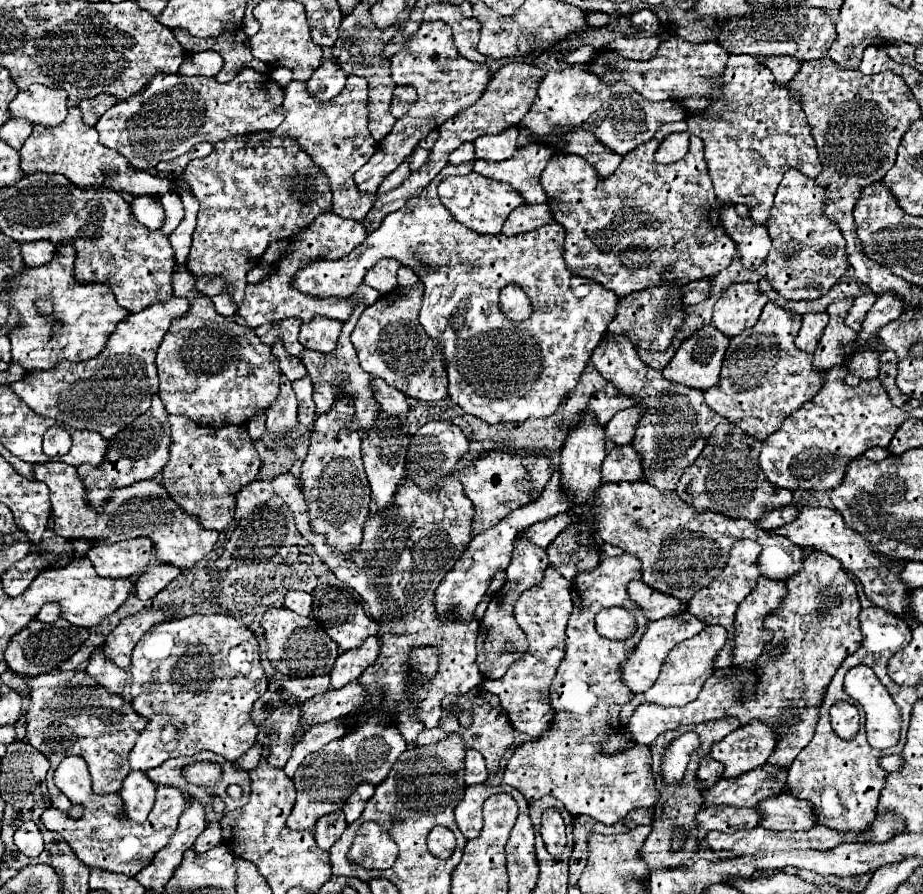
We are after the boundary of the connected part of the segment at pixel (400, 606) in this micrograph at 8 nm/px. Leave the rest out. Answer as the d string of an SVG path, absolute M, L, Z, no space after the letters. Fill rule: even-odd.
M283 474L283 476L277 476L277 478L269 478L269 480L255 478L253 482L241 486L241 490L233 496L235 498L235 516L233 518L235 520L247 518L249 514L253 514L259 506L263 506L273 496L281 496L285 500L285 504L289 506L289 510L295 516L295 526L297 526L299 534L313 544L317 556L333 570L333 574L341 582L345 580L355 592L361 594L361 598L369 606L369 614L377 620L377 624L380 626L381 642L383 642L381 644L381 654L379 654L377 662L369 666L359 678L361 686L367 688L367 696L365 696L365 702L361 706L357 706L357 710L353 710L353 714L347 716L347 728L355 730L357 726L361 726L369 718L377 718L379 722L383 722L387 726L395 726L397 706L403 704L403 702L411 704L409 710L421 724L429 726L429 728L437 726L439 716L441 716L441 698L443 696L447 696L447 694L465 694L465 692L469 692L471 688L475 688L483 682L481 674L477 670L477 664L475 664L477 618L473 616L469 622L455 620L453 616L441 618L437 614L437 608L435 608L435 602L433 602L433 596L435 596L435 590L437 590L441 578L445 578L445 574L449 570L453 570L453 566L457 562L457 556L461 556L467 550L467 546L473 538L473 530L471 530L473 526L471 524L473 524L475 510L473 510L473 504L467 500L467 496L463 492L463 486L457 480L457 476L443 478L437 492L421 492L411 482L403 482L401 488L397 490L397 496L395 496L397 508L391 508L385 514L377 514L377 512L369 514L369 518L365 522L365 528L363 528L363 542L361 542L357 554L349 556L349 558L343 556L341 552L337 554L337 550L327 548L325 538L321 534L311 532L309 518L307 518L307 504L301 496L297 478L293 478L291 474ZM427 646L437 650L439 668L437 668L435 676L431 676L427 680L421 680L421 682L415 682L413 668L409 666L409 654L415 648L427 648Z

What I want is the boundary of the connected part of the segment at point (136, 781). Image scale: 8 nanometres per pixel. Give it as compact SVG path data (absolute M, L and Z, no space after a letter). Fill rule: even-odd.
M129 772L119 794L127 816L135 822L145 822L155 802L155 784L145 776L145 772Z

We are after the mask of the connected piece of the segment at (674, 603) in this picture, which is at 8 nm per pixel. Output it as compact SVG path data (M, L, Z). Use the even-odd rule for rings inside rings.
M633 580L633 582L629 582L627 590L629 590L629 598L633 598L633 602L637 602L637 606L643 610L647 620L661 620L667 616L677 616L679 612L685 610L685 606L677 598L651 590L643 582Z

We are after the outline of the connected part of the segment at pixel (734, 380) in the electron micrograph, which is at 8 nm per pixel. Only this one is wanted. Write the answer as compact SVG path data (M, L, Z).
M769 302L753 328L731 338L719 384L703 394L713 412L727 418L749 438L757 438L759 442L777 432L787 416L809 402L825 380L825 372L815 372L813 356L799 350L793 342L799 326L799 314L785 312L777 304Z

